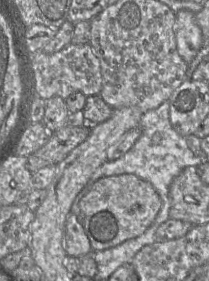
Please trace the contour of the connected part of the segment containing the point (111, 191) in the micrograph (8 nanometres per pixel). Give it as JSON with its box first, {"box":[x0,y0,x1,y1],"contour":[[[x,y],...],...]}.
{"box":[79,174,162,251],"contour":[[[133,174],[98,179],[79,202],[82,227],[93,251],[109,249],[140,236],[153,223],[161,206],[162,201],[154,187]]]}

